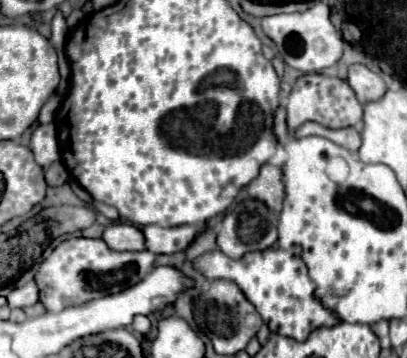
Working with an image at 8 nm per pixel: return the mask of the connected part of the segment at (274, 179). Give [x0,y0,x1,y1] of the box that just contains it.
[248,165,284,213]

